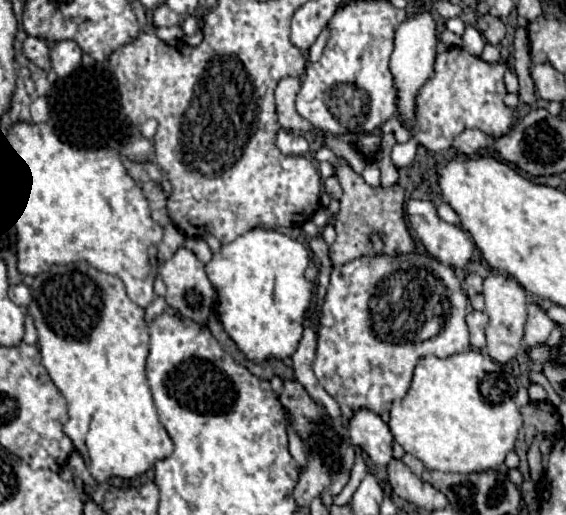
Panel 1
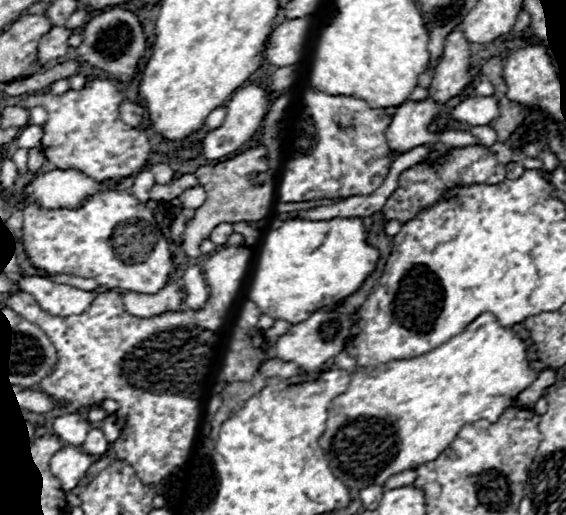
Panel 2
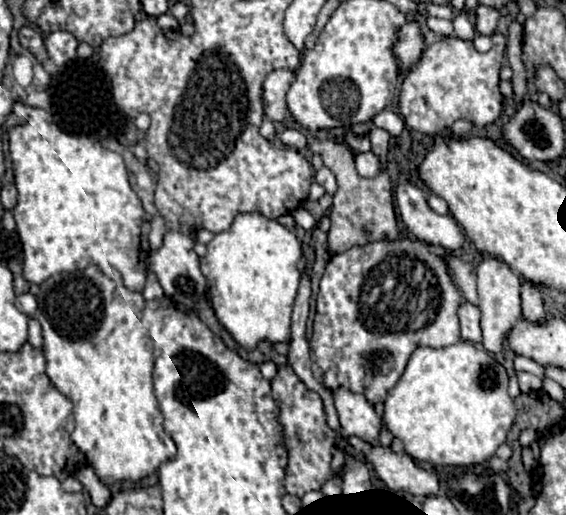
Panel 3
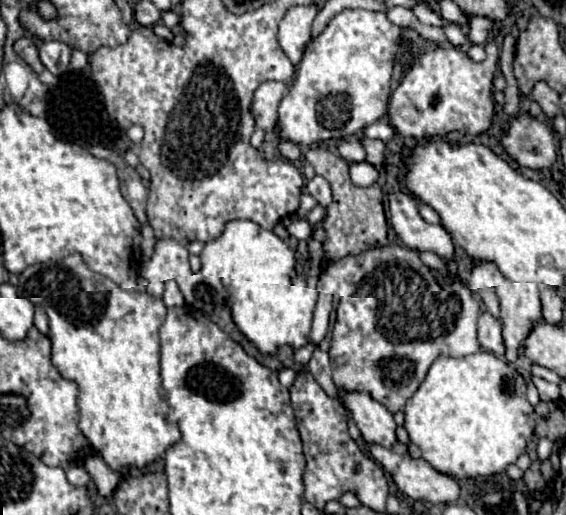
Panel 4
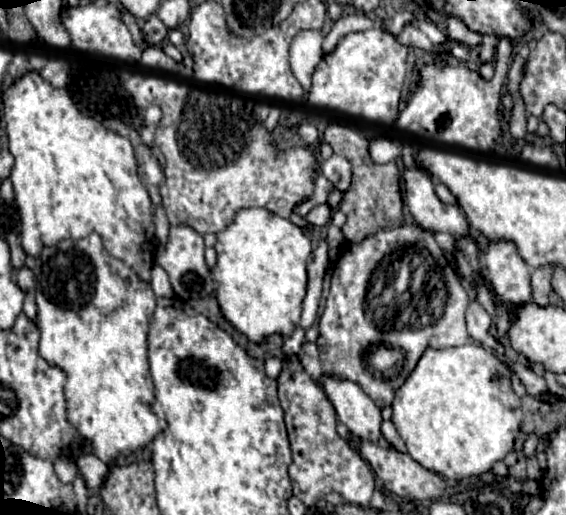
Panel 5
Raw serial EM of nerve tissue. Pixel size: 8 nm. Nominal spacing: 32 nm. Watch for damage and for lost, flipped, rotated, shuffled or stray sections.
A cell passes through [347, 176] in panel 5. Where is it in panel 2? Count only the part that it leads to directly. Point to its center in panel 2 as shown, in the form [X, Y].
[220, 236]

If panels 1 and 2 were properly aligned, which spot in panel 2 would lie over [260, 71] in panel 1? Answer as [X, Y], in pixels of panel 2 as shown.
[125, 334]

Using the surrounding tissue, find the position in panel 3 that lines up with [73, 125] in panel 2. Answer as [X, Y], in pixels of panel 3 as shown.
[464, 73]

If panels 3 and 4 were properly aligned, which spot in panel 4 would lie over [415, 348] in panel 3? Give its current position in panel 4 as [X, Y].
[435, 357]

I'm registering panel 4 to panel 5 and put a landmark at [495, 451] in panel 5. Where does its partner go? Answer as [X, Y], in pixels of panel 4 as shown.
[507, 454]

